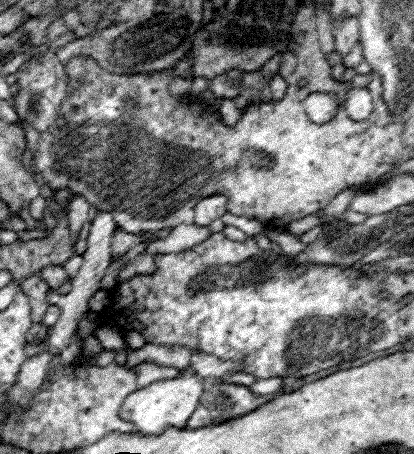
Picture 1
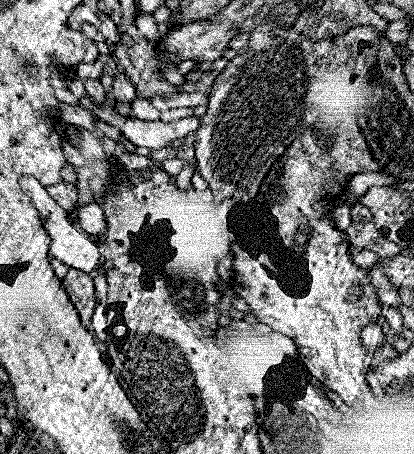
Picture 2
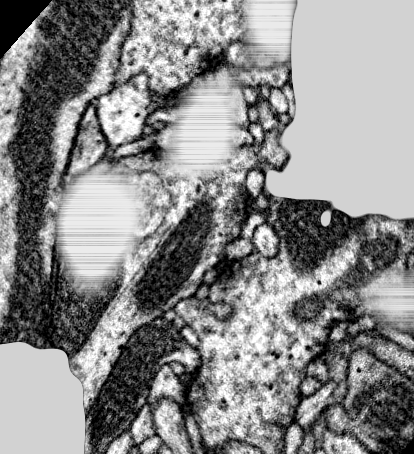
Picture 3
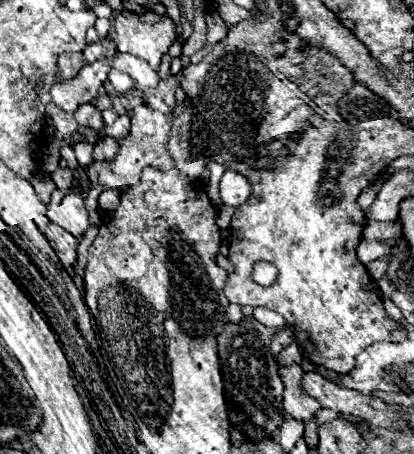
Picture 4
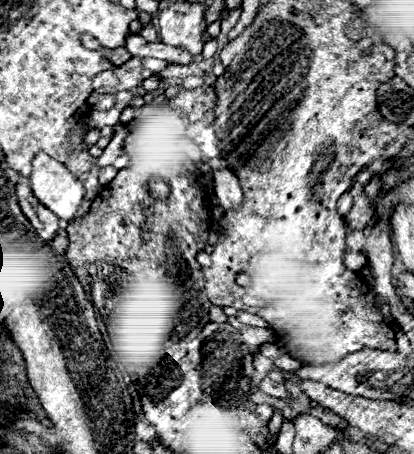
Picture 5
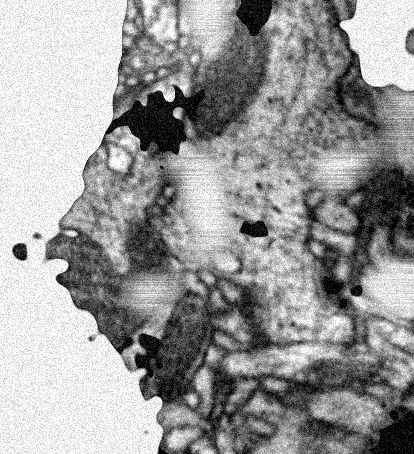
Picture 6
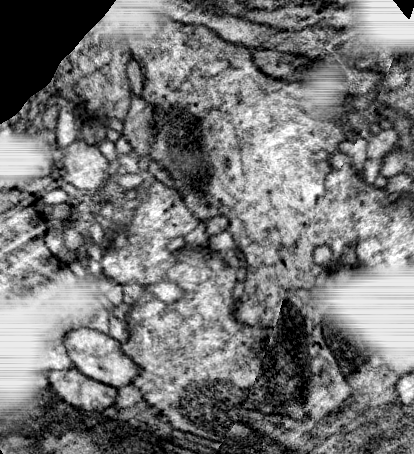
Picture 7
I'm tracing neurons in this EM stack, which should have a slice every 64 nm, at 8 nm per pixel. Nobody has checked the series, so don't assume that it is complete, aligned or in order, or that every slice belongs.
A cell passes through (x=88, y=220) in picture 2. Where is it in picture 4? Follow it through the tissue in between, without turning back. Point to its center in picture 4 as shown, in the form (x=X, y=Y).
(x=109, y=200)

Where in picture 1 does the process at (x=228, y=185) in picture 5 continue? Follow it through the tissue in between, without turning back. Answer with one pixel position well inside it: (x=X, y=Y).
(x=215, y=206)

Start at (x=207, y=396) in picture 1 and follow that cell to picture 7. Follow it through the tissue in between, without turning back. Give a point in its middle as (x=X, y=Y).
(x=73, y=387)

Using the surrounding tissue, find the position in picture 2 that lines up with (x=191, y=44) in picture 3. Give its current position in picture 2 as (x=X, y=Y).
(x=32, y=117)

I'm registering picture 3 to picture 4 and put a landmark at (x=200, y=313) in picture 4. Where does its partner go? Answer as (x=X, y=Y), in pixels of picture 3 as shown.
(x=147, y=303)

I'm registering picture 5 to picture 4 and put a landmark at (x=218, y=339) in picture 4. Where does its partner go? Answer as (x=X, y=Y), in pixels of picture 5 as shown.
(x=199, y=327)

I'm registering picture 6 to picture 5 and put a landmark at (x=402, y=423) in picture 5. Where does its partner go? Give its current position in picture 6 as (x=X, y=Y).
(x=350, y=409)

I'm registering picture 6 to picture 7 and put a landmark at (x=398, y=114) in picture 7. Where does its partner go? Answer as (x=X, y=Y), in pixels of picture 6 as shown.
(x=375, y=215)

